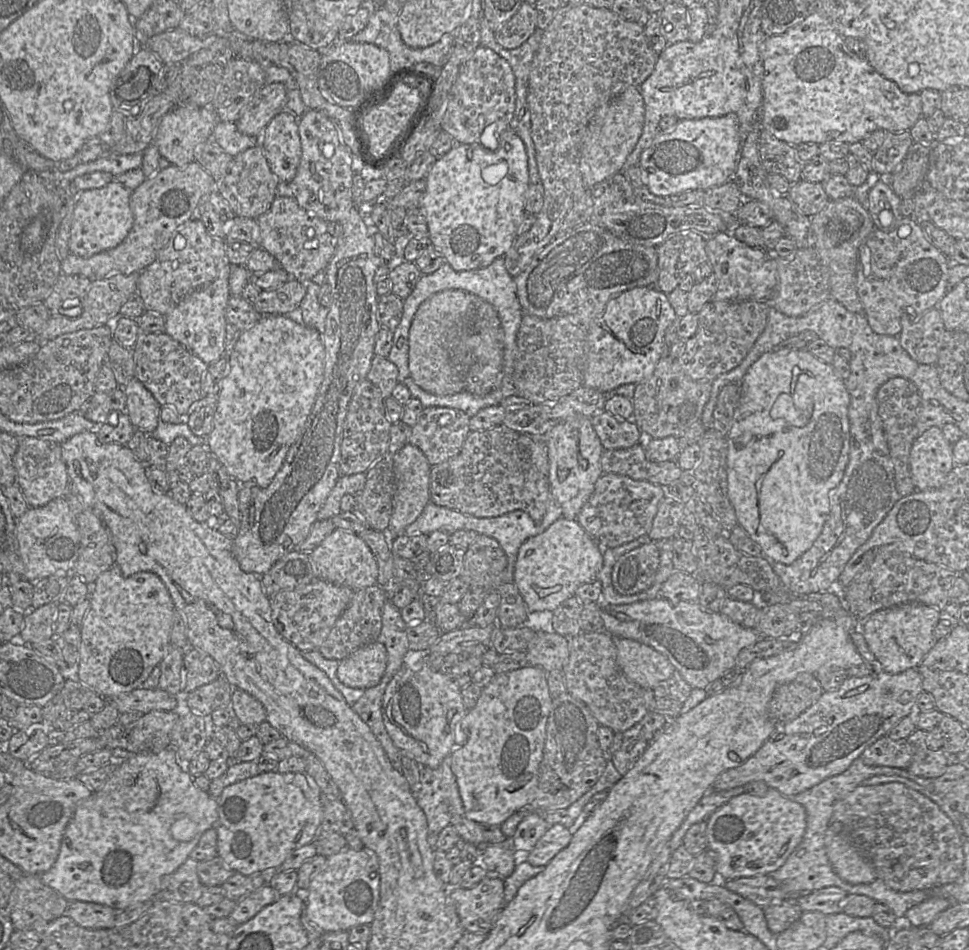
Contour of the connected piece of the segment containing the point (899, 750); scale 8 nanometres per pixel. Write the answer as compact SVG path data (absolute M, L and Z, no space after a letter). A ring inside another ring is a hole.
M884 735L860 755L868 766L887 766L906 770L914 755L906 739L893 740Z

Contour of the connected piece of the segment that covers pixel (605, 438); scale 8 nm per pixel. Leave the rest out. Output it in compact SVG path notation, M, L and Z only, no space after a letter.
M602 411L591 421L604 449L625 449L640 443L641 430L633 418L620 420Z

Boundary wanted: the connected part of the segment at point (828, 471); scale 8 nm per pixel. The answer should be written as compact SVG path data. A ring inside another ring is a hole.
M806 349L788 352L766 352L746 372L741 382L739 404L732 420L731 430L727 435L728 497L735 509L738 525L743 527L751 539L761 547L765 558L771 558L774 562L790 565L805 553L820 535L830 514L830 492L840 484L849 462L849 405L850 394L845 381L835 372L832 364L821 361Z

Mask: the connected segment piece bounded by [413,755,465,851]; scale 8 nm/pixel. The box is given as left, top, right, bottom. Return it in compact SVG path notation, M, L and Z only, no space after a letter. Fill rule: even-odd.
M451 755L446 756L437 768L418 765L420 782L413 787L413 794L427 817L427 841L435 851L442 829L450 824L454 815L464 816L465 810L451 770Z

